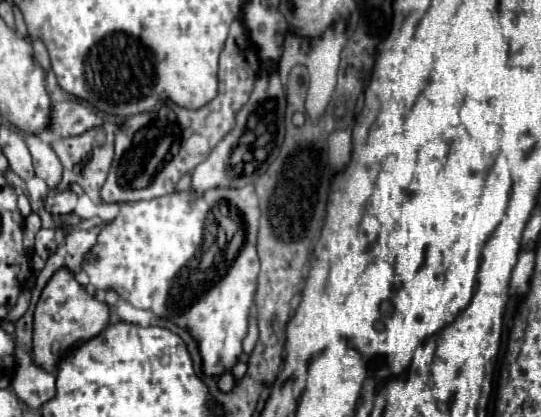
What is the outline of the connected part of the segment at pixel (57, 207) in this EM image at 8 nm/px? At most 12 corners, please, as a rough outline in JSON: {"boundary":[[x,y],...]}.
{"boundary":[[56,191],[44,199],[52,215],[68,215],[76,207],[74,191]]}

